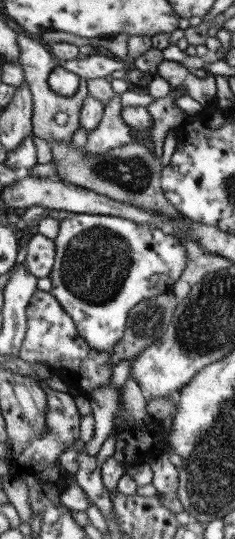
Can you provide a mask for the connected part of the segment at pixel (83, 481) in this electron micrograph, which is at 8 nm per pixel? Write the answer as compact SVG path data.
M82 447L77 455L79 465L74 477L77 484L85 492L88 500L95 505L104 518L112 518L114 516L113 507L108 497L108 492L102 485L101 469L97 467L95 457L89 457Z

